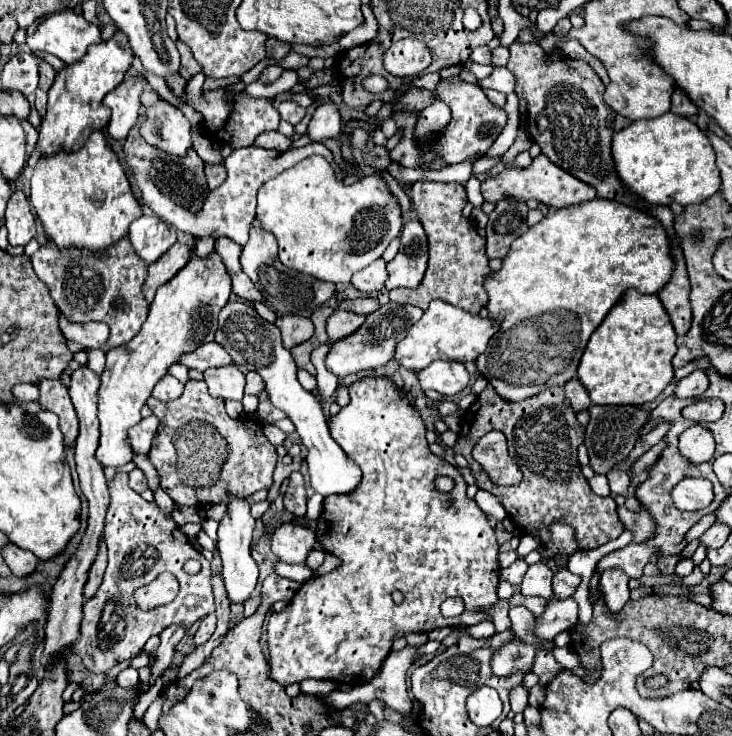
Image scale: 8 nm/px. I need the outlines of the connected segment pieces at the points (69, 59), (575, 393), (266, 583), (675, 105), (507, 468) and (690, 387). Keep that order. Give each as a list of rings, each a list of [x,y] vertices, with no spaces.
[[[69,10],[67,12],[57,12],[57,14],[51,14],[51,16],[43,18],[37,32],[33,36],[27,36],[27,46],[33,52],[41,50],[41,52],[55,54],[57,58],[61,58],[67,65],[79,62],[87,54],[89,46],[99,44],[99,42],[103,42],[101,34],[99,34],[99,28],[95,24],[87,22],[83,16],[77,16],[77,14],[69,12]]]
[[[573,378],[571,382],[567,382],[565,392],[567,392],[567,400],[571,402],[571,406],[573,406],[573,410],[575,410],[575,412],[587,410],[587,408],[591,406],[589,392],[587,392],[587,388],[579,382],[579,378]]]
[[[269,574],[269,576],[263,580],[261,594],[263,594],[265,604],[275,604],[277,600],[291,602],[291,598],[295,596],[297,590],[299,590],[299,584],[297,584],[297,582],[285,580],[285,578],[277,576],[277,574]]]
[[[675,90],[673,102],[671,102],[671,112],[677,114],[677,116],[683,116],[683,118],[695,118],[697,106],[693,102],[689,102],[689,98],[681,90]]]
[[[501,432],[485,434],[473,448],[473,458],[489,472],[499,486],[515,486],[521,482],[519,466],[507,454],[507,442]]]
[[[695,370],[675,384],[673,396],[681,398],[681,400],[691,400],[691,398],[697,398],[699,394],[703,394],[707,390],[707,386],[709,386],[707,376],[701,370]]]

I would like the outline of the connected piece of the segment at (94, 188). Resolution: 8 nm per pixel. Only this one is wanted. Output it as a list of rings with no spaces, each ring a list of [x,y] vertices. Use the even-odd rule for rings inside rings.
[[[101,132],[89,136],[77,152],[41,158],[31,178],[31,204],[43,224],[47,238],[63,248],[87,248],[101,252],[127,236],[129,224],[141,216],[123,166]]]

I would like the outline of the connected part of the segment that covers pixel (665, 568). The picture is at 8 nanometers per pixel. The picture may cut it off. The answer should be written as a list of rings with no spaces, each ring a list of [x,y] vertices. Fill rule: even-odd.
[[[665,556],[665,558],[661,560],[661,564],[657,564],[657,568],[659,568],[661,574],[673,574],[679,560],[681,560],[681,556]]]

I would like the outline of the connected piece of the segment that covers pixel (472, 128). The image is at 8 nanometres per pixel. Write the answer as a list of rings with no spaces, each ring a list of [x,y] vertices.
[[[459,76],[441,80],[437,86],[437,96],[439,100],[449,104],[451,116],[453,116],[449,126],[443,130],[441,142],[437,144],[437,150],[447,164],[457,164],[457,162],[469,160],[471,156],[483,154],[507,124],[507,112],[495,106],[477,84],[467,84]]]

